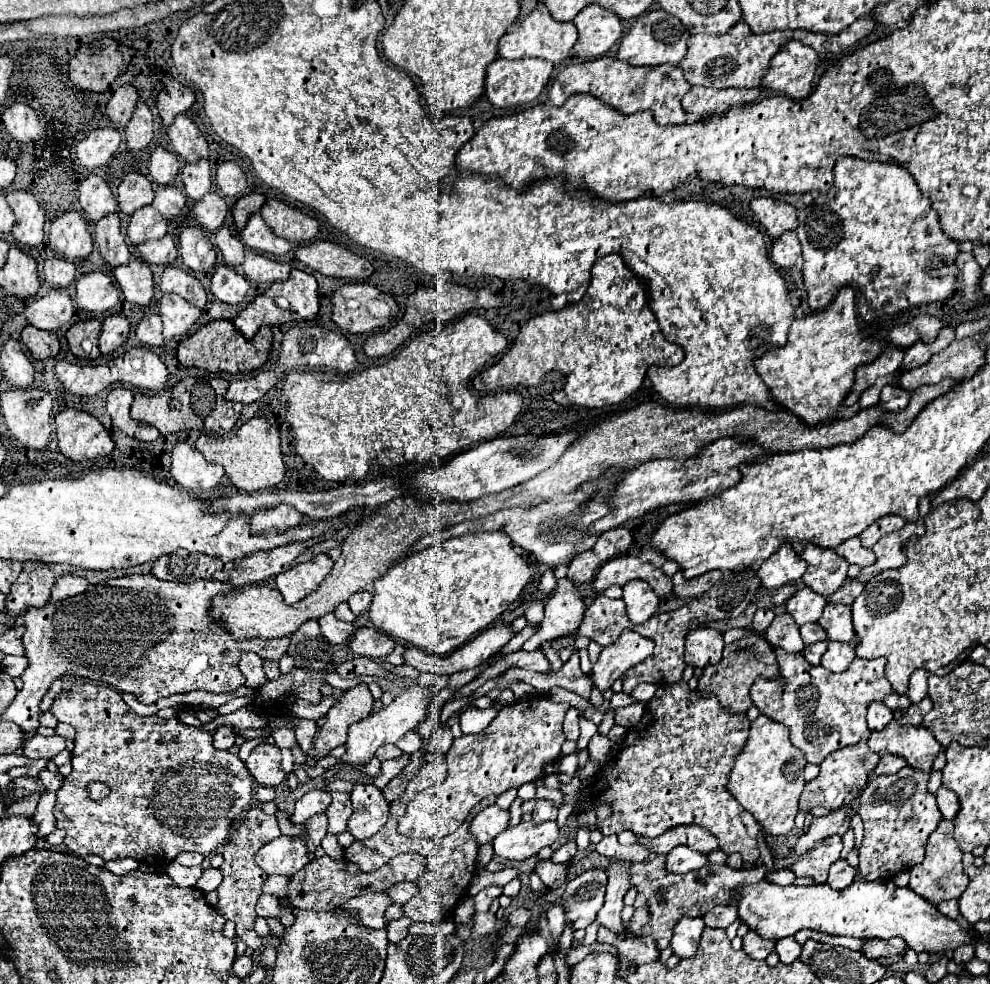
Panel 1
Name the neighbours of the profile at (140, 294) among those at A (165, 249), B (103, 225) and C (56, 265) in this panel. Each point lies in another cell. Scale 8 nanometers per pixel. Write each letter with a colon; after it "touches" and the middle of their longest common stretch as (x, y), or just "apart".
A: touches (144, 261)
B: touches (122, 264)
C: apart

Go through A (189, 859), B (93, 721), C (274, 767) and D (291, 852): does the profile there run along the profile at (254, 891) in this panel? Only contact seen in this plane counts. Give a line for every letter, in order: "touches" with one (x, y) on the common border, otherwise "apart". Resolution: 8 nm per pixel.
A: apart
B: touches (234, 823)
C: apart
D: touches (258, 850)

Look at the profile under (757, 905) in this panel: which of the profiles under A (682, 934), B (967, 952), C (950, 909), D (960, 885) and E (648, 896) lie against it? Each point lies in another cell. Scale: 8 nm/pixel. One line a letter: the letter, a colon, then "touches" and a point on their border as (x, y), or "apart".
A: apart
B: touches (963, 944)
C: touches (945, 914)
D: touches (922, 896)
E: touches (743, 886)

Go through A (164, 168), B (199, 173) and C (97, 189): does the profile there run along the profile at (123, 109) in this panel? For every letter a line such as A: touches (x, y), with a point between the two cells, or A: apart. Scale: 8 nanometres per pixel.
A: apart
B: apart
C: apart

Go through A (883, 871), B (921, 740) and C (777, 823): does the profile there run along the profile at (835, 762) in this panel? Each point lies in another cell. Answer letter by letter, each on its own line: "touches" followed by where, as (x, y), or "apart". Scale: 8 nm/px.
A: touches (864, 788)
B: touches (870, 748)
C: touches (801, 795)

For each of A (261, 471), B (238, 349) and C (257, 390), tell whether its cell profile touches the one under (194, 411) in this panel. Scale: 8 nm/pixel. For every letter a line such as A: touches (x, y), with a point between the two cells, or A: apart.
A: touches (224, 433)
B: touches (178, 360)
C: touches (230, 400)

